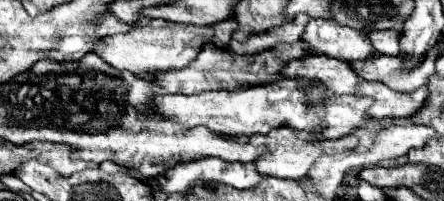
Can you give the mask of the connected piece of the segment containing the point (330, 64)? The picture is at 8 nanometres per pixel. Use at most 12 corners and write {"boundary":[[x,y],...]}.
{"boundary":[[327,55],[291,61],[285,77],[321,81],[335,95],[363,83],[349,63]]}

